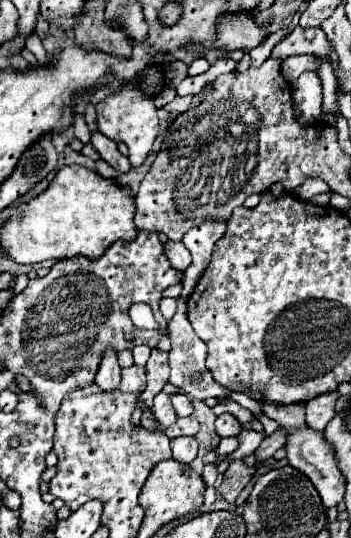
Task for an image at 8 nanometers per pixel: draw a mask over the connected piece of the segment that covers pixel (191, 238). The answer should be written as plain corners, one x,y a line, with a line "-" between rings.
206,220
206,222
194,226
192,230
188,230
184,234
182,242
192,254
192,264
188,266
188,270
184,270
184,282
182,282
184,290
180,294
182,300
186,300
192,294
194,284
198,282
198,278
208,268
212,248
224,236
224,230
226,230
224,220

